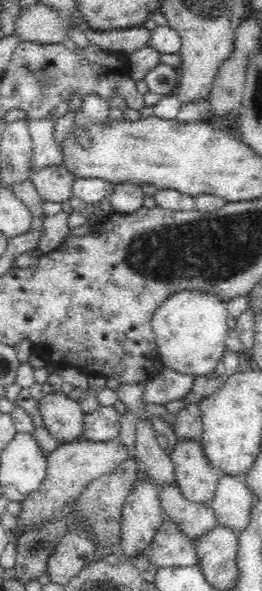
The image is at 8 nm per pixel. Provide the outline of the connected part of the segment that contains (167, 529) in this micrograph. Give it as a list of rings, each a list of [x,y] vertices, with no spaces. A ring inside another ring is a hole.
[[[163,518],[160,528],[148,548],[149,560],[157,568],[199,564],[192,538],[169,518]]]

